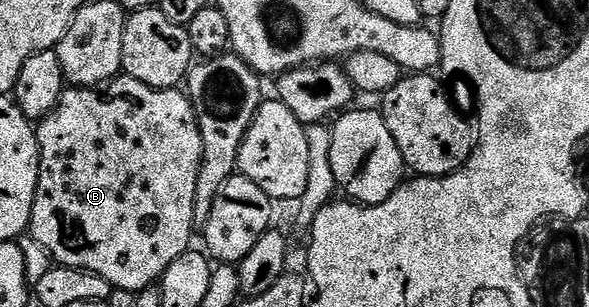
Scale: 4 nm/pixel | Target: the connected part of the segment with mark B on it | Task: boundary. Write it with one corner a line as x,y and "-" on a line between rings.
128,77
110,79
108,83
96,87
70,86
61,95
57,108
46,119
40,120
35,127
37,144
41,160
39,161
39,185
37,199
33,202
33,212
29,222
29,231
43,249
47,249
54,260
62,267
74,267
80,271
90,271
103,277
118,291
144,291
152,288
161,278
161,274
184,251
190,250
195,230
196,183
199,181
201,158
203,157
203,137
200,136
200,125
192,101
184,90
170,89
160,91
158,87
143,85

